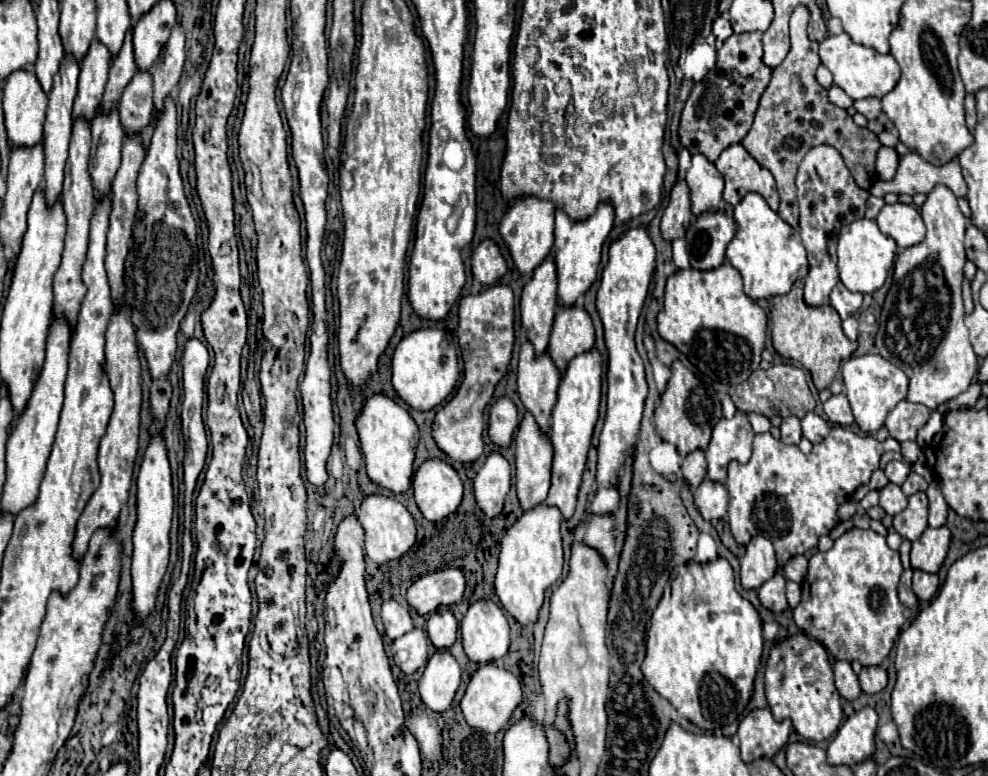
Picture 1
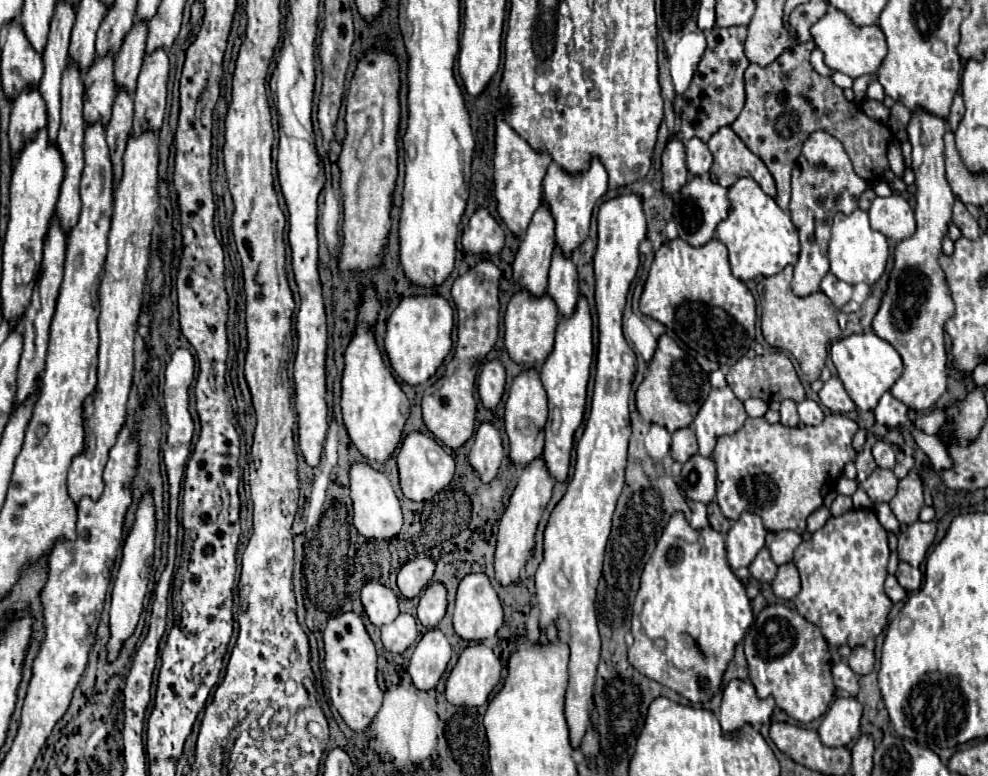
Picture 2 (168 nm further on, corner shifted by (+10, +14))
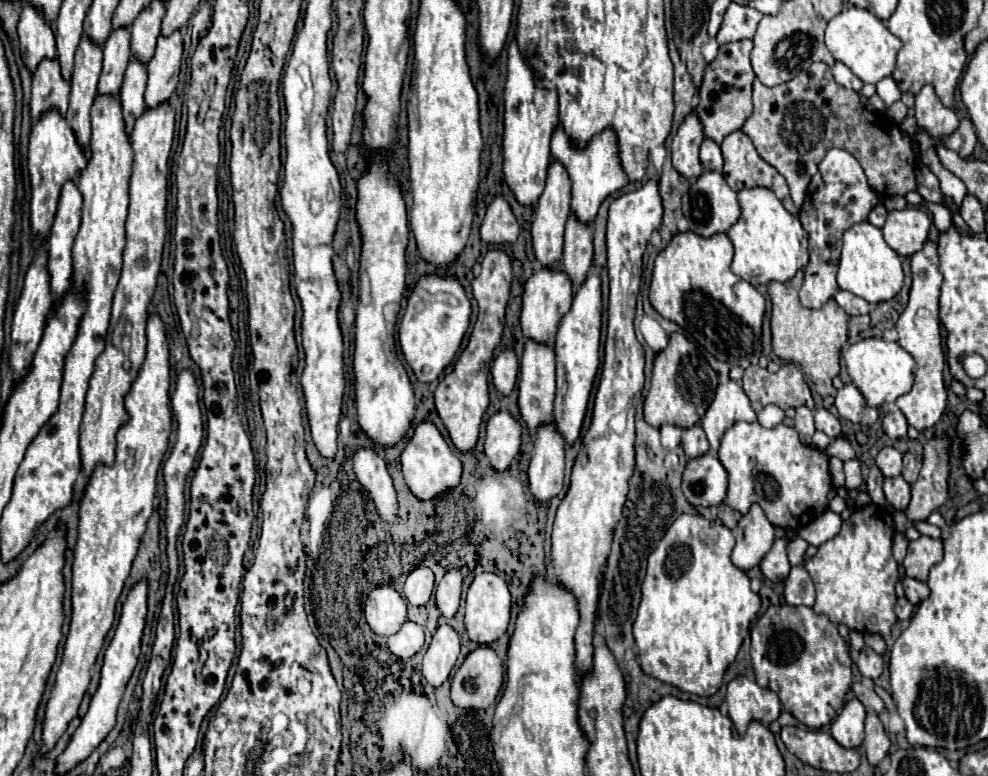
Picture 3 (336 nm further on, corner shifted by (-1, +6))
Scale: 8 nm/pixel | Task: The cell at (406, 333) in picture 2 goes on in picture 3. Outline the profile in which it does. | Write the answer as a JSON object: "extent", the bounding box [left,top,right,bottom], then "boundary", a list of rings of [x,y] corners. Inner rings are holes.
{"extent":[398,274,470,382],"boundary":[[[428,274],[418,278],[408,298],[402,322],[398,326],[398,340],[408,364],[412,366],[420,382],[436,380],[442,370],[454,360],[456,352],[460,350],[462,338],[470,326],[470,314],[470,300],[456,276]]]}

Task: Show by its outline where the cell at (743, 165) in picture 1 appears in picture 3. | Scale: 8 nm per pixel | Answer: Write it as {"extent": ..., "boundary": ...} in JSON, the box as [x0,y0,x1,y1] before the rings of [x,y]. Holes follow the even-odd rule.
{"extent":[722,130,798,216],"boundary":[[[736,130],[736,132],[728,134],[728,136],[722,140],[722,156],[724,156],[724,178],[726,178],[726,182],[728,182],[728,186],[730,186],[732,190],[740,192],[740,190],[744,190],[744,188],[766,186],[766,188],[770,188],[770,190],[778,196],[778,200],[784,204],[784,208],[786,208],[790,214],[794,214],[794,216],[798,214],[798,208],[792,204],[792,198],[790,198],[788,184],[786,184],[784,176],[778,174],[778,170],[776,170],[774,166],[770,166],[768,162],[764,162],[764,160],[758,156],[758,152],[756,152],[752,140],[750,140],[742,130]]]}

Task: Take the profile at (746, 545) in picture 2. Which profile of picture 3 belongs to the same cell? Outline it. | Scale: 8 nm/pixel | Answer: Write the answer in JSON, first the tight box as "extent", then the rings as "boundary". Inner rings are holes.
{"extent":[732,504,776,570],"boundary":[[[752,504],[752,508],[740,516],[738,526],[732,532],[736,538],[732,562],[742,570],[758,566],[764,554],[772,548],[772,542],[776,538],[774,526],[768,522],[758,504]]]}

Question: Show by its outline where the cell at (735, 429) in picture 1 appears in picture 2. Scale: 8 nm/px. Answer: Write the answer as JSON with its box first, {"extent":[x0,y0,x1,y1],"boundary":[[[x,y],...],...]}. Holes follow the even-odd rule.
{"extent":[693,388,747,458],"boundary":[[[731,388],[711,390],[701,412],[693,420],[693,430],[699,442],[699,454],[709,458],[715,450],[717,438],[735,434],[747,420],[743,402],[731,392]]]}

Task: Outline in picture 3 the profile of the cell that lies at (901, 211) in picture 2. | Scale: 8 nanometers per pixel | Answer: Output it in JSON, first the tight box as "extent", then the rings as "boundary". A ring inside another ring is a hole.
{"extent":[882,208,930,256],"boundary":[[[920,208],[892,210],[882,228],[884,240],[896,254],[912,256],[926,244],[930,224],[930,218]]]}

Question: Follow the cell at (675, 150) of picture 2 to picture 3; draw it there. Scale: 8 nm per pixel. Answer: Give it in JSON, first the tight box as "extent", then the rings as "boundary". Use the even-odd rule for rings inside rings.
{"extent":[672,112,704,178],"boundary":[[[690,112],[672,140],[672,164],[686,178],[696,178],[702,174],[702,164],[698,158],[698,148],[702,140],[704,140],[702,122],[696,116],[696,112]]]}

